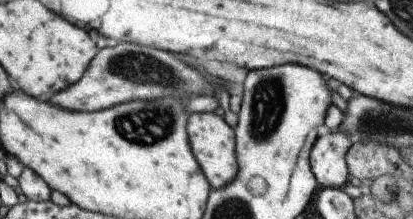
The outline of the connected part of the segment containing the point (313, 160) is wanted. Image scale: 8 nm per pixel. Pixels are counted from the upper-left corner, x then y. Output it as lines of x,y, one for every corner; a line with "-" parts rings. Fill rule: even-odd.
332,131
331,134
317,137
309,151
309,165
320,187
343,188
348,184
345,167
345,153
351,146
348,133

